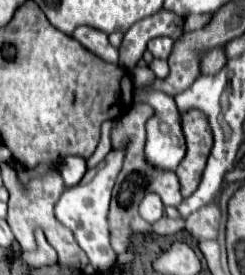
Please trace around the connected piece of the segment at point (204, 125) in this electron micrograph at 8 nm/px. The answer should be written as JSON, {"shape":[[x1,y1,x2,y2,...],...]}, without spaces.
{"shape":[[189,109,181,115,181,127,187,141,187,155,175,172,183,197,189,197,199,187,203,169,207,165,207,157,213,147,213,133,205,115,201,115,201,121,199,121,197,109]]}

